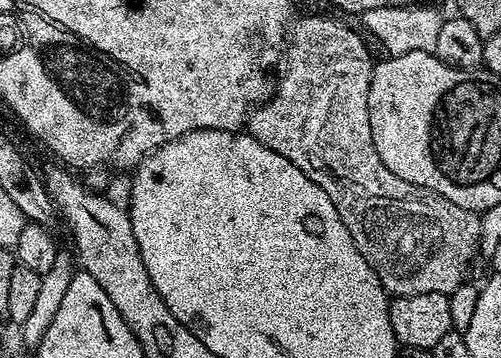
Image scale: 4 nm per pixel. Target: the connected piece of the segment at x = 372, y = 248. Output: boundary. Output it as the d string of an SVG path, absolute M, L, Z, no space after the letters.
M305 17L293 22L291 44L288 46L289 70L277 85L277 94L264 104L259 104L249 114L247 132L263 147L291 159L307 179L319 183L327 191L327 199L335 203L339 219L347 223L355 247L377 273L386 293L393 297L452 294L461 285L465 264L478 252L481 243L481 222L478 214L455 207L443 195L399 179L379 159L375 139L371 139L369 92L375 64L369 58L366 38L349 25L333 17Z

